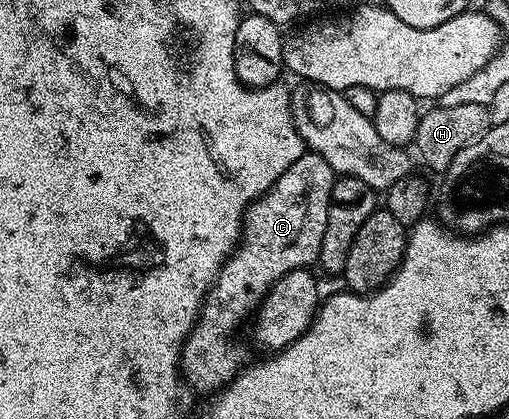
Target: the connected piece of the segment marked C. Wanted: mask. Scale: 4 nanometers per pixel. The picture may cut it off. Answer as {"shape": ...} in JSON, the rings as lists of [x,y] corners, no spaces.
{"shape":[[[306,152],[299,156],[299,160],[295,160],[295,164],[291,164],[291,168],[287,168],[287,172],[283,172],[283,176],[279,176],[279,180],[275,180],[268,192],[250,204],[241,224],[237,249],[222,264],[217,279],[213,281],[213,287],[201,306],[201,315],[197,317],[192,332],[187,336],[185,347],[181,350],[181,372],[188,385],[190,382],[195,389],[212,395],[228,386],[237,377],[246,361],[244,348],[233,339],[237,329],[244,322],[246,325],[247,319],[256,311],[261,299],[273,287],[275,280],[279,280],[279,276],[292,270],[312,267],[320,259],[323,232],[327,229],[329,215],[329,193],[334,181],[335,175],[331,164],[327,164],[323,156]]]}

